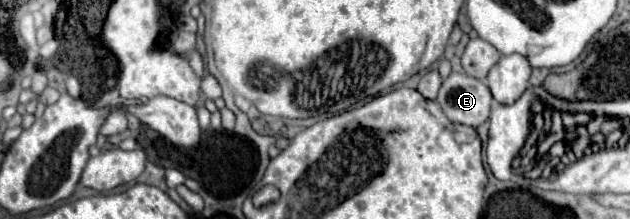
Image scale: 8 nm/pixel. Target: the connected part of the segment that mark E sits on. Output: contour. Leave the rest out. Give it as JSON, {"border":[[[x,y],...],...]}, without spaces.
{"border":[[[451,73],[443,81],[437,97],[441,111],[453,123],[469,127],[479,127],[487,121],[491,101],[489,87],[467,73]]]}

